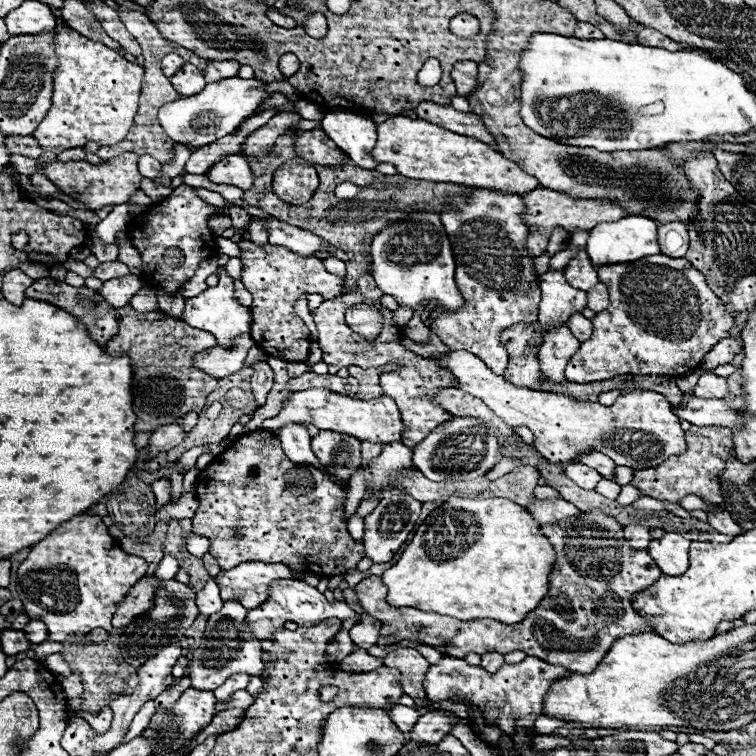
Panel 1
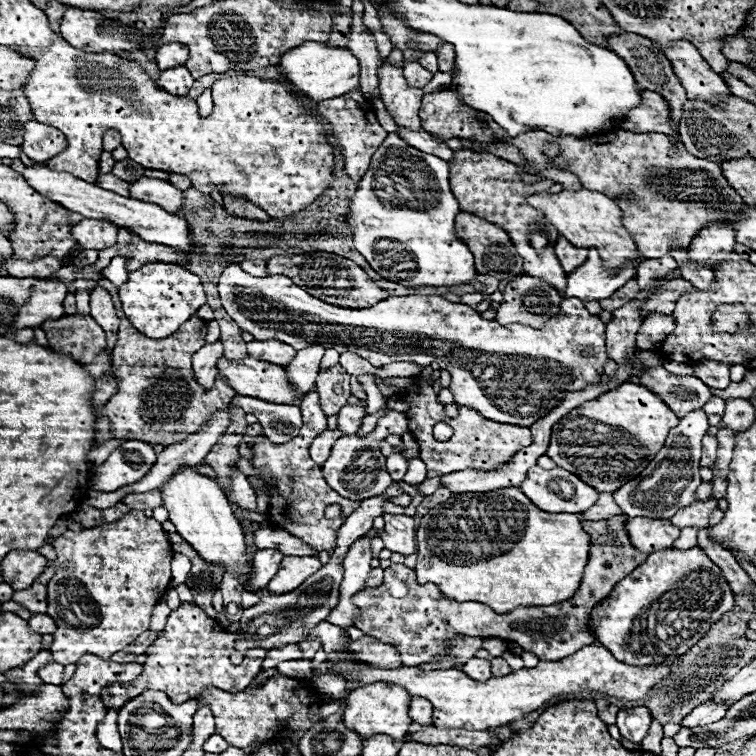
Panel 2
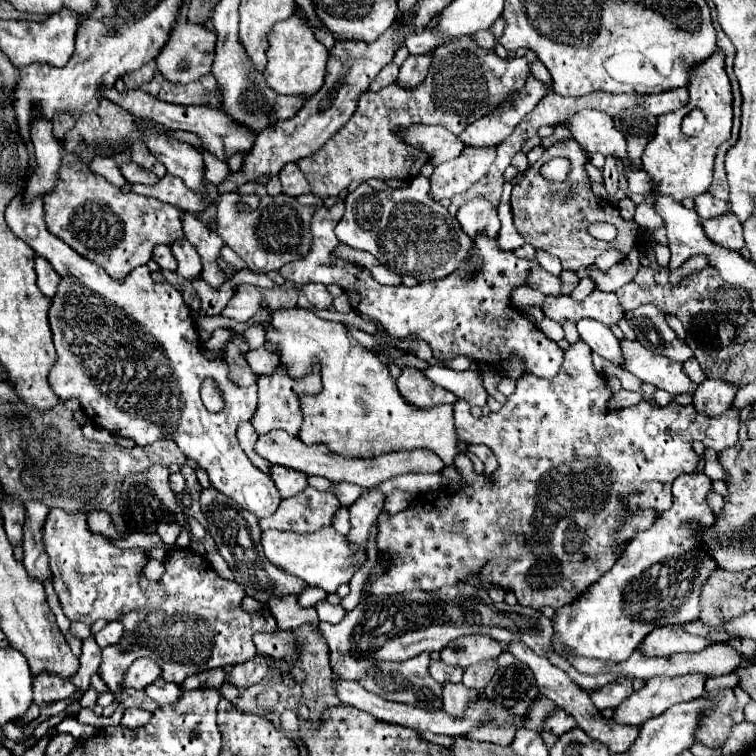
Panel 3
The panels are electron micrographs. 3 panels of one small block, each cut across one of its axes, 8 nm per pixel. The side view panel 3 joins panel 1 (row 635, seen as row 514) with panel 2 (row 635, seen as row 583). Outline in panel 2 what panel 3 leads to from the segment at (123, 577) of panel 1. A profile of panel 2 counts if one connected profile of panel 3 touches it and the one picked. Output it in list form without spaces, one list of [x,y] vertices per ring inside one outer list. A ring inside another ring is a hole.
[[[132,510],[126,518],[116,522],[86,528],[82,532],[68,530],[54,538],[56,560],[50,562],[54,578],[48,582],[46,602],[50,614],[58,626],[50,652],[40,650],[26,666],[8,670],[4,676],[20,692],[20,698],[28,698],[44,684],[38,676],[38,668],[50,662],[62,666],[76,664],[84,654],[98,658],[110,658],[132,644],[150,626],[152,608],[170,586],[170,560],[172,550],[168,534],[154,520],[144,516],[142,510]]]

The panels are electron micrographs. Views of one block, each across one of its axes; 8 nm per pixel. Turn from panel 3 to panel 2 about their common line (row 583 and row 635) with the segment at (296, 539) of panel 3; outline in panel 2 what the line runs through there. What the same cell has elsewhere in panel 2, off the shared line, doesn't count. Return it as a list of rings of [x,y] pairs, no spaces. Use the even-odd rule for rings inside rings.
[[[320,622],[308,632],[308,638],[318,638],[322,650],[326,652],[326,662],[332,674],[342,674],[346,682],[358,682],[358,686],[366,686],[372,682],[388,682],[394,686],[402,686],[410,696],[420,696],[432,702],[434,706],[434,726],[438,728],[466,728],[466,730],[490,730],[506,726],[530,712],[560,702],[570,696],[578,696],[580,692],[598,692],[618,700],[642,700],[660,680],[670,676],[680,664],[656,664],[656,666],[628,666],[616,662],[612,654],[598,644],[590,644],[580,648],[576,654],[566,656],[558,662],[538,662],[536,668],[522,668],[508,676],[490,678],[486,682],[476,682],[462,674],[460,670],[420,670],[418,666],[400,666],[394,670],[372,668],[358,660],[352,660],[348,644],[350,636],[344,634],[340,626],[330,622]]]

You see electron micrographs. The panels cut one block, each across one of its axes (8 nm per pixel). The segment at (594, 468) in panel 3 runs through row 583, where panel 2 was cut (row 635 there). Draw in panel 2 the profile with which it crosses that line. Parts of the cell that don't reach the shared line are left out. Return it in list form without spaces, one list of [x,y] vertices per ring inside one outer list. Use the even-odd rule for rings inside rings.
[[[580,514],[582,528],[592,536],[592,548],[588,564],[584,568],[582,582],[570,600],[554,606],[516,608],[508,614],[496,614],[488,606],[478,602],[452,602],[440,594],[434,584],[416,584],[416,574],[404,564],[392,564],[384,570],[384,582],[378,588],[366,588],[354,596],[354,604],[360,608],[360,618],[354,622],[364,634],[380,638],[386,644],[394,644],[402,654],[404,666],[420,666],[424,662],[438,662],[448,656],[450,640],[456,634],[502,638],[516,642],[524,652],[532,652],[540,660],[560,660],[582,646],[594,644],[596,638],[588,628],[590,614],[598,602],[602,602],[610,590],[626,578],[632,570],[646,560],[646,554],[630,544],[626,534],[626,516],[618,514],[608,520],[586,520]]]

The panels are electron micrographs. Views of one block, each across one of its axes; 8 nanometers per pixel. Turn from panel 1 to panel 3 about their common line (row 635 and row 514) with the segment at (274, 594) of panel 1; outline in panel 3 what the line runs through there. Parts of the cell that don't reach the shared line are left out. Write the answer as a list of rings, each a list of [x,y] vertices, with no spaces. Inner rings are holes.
[[[14,198],[14,202],[6,208],[6,222],[10,230],[22,238],[38,256],[46,258],[60,276],[60,284],[48,312],[50,332],[58,356],[48,374],[48,384],[54,394],[62,400],[76,398],[94,426],[100,426],[116,436],[128,436],[138,446],[152,444],[160,438],[174,440],[186,458],[194,460],[202,470],[206,470],[212,486],[232,498],[240,508],[252,512],[256,518],[274,514],[282,500],[278,488],[268,474],[260,472],[250,462],[236,438],[238,424],[242,420],[250,420],[254,414],[258,402],[256,386],[238,386],[232,382],[230,368],[224,360],[208,360],[202,354],[198,330],[188,314],[188,306],[184,304],[182,294],[176,288],[172,288],[168,282],[156,284],[150,278],[148,266],[134,268],[126,282],[112,280],[104,268],[82,258],[60,238],[52,236],[46,230],[42,214],[42,198],[36,198],[30,206],[22,206],[22,198]],[[206,376],[212,376],[226,394],[226,406],[218,414],[208,412],[200,400],[200,384]]]

